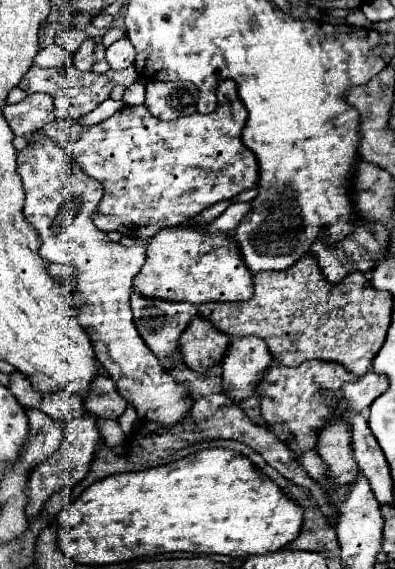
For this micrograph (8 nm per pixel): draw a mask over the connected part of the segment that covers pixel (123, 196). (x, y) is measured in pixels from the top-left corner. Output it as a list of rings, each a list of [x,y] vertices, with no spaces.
[[[223,80],[217,88],[219,108],[211,114],[191,114],[177,120],[163,122],[145,106],[125,106],[115,112],[109,120],[97,126],[79,126],[75,120],[53,120],[41,128],[35,136],[47,136],[55,140],[69,158],[79,162],[87,176],[97,178],[105,186],[105,198],[99,202],[97,214],[93,216],[95,226],[101,232],[121,232],[123,236],[133,236],[147,240],[161,228],[171,228],[185,224],[189,218],[197,216],[201,210],[237,196],[239,192],[253,188],[259,178],[259,164],[253,152],[249,152],[241,142],[241,130],[247,120],[247,110],[237,98],[237,84],[233,80]]]

